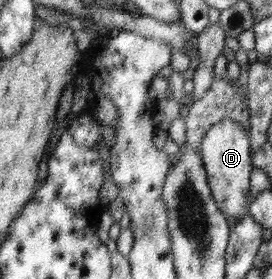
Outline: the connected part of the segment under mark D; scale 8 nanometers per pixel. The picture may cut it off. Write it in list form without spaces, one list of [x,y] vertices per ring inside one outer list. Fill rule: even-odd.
[[[223,119],[207,129],[200,143],[202,151],[202,161],[206,161],[206,173],[210,173],[210,190],[214,189],[214,200],[218,202],[218,209],[222,214],[226,214],[226,218],[240,218],[244,213],[246,198],[250,192],[250,174],[253,170],[253,149],[252,139],[249,137],[248,131],[231,119]]]

